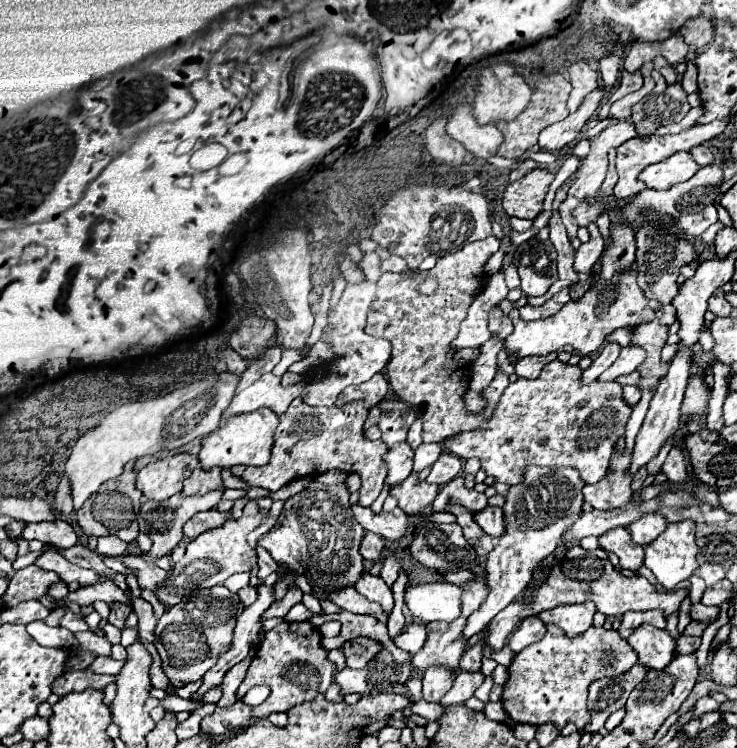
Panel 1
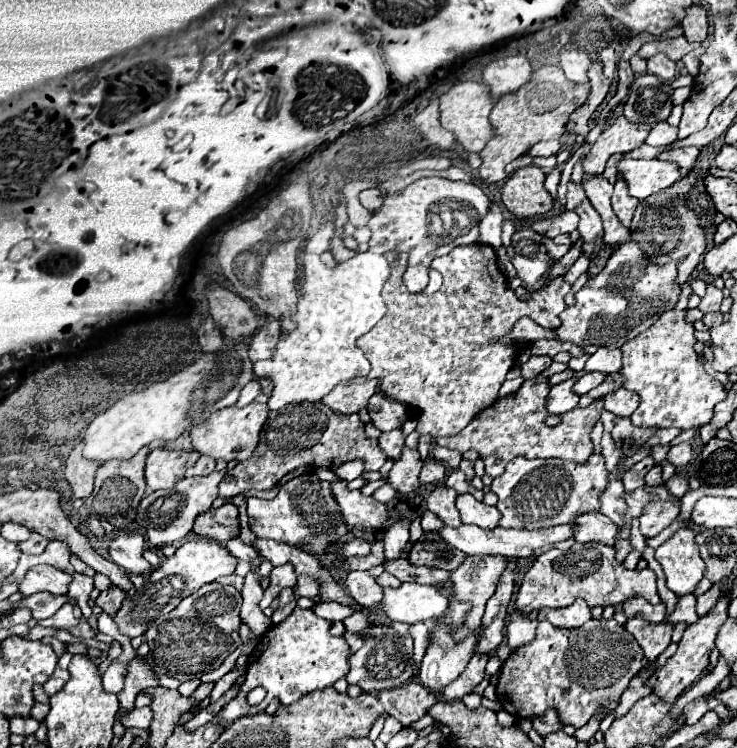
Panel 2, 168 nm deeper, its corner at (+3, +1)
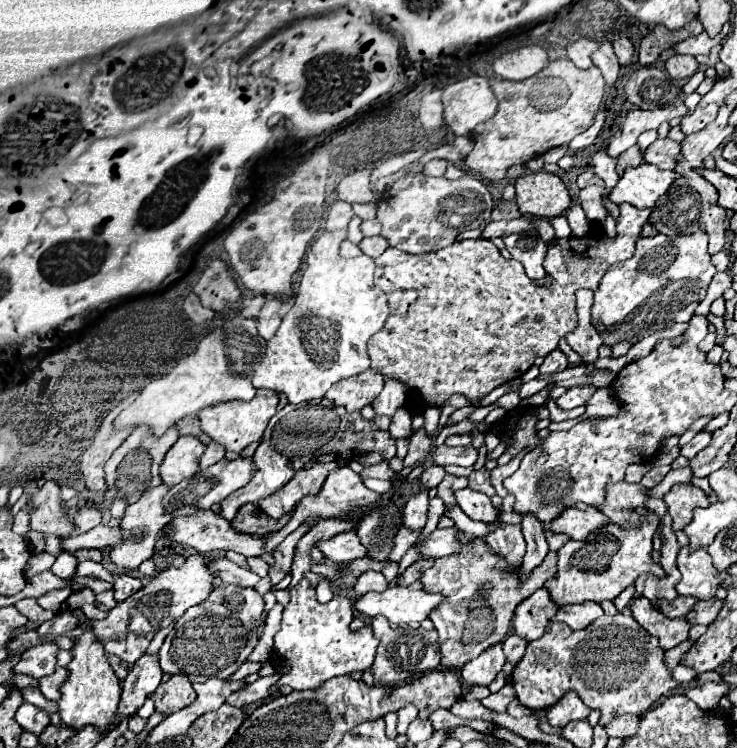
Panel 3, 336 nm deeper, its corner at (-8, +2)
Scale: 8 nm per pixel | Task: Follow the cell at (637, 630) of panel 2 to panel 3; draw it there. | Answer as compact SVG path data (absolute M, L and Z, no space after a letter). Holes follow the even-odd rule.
M638 596L632 600L630 604L632 616L636 618L636 622L652 636L656 636L660 640L660 648L662 650L670 650L674 646L678 646L680 642L684 642L688 638L688 630L690 626L684 622L684 618L676 618L670 620L666 618L656 606L652 606L652 602L644 596Z

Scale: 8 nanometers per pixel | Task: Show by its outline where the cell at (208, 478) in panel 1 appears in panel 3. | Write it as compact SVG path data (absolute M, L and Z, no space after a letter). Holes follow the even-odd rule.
M210 442L210 444L206 446L206 452L204 452L202 458L200 458L200 468L208 468L208 466L216 464L216 462L222 460L222 458L224 458L224 448L222 448L220 444L216 444L216 442Z

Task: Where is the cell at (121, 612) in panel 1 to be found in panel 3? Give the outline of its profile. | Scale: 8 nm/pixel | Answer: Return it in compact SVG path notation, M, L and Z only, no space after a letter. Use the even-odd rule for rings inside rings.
M126 574L114 576L114 598L116 598L116 602L126 600L128 596L132 596L140 588L142 588L142 580L138 580L138 578L132 578Z

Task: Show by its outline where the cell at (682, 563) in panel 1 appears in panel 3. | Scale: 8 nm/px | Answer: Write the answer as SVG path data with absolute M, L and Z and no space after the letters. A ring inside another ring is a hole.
M684 546L678 554L678 570L682 580L676 584L680 596L694 596L698 600L712 600L720 586L720 574L712 566L712 558L706 550L690 552Z

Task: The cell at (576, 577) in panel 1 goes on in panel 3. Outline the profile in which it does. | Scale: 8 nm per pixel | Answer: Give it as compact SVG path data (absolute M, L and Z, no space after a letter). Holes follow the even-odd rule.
M638 506L636 514L640 516L640 526L622 528L608 522L600 530L594 530L586 540L568 540L558 550L558 578L546 582L546 588L556 604L582 604L586 600L600 604L604 600L614 600L624 588L634 584L642 572L650 572L658 578L664 576L662 566L656 564L650 556L652 536L660 524L660 518L644 506Z

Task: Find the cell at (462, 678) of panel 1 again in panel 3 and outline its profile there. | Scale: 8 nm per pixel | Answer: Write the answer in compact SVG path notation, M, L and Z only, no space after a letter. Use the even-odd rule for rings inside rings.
M494 644L492 648L484 650L478 658L468 662L460 670L460 676L466 682L466 686L474 686L474 684L488 686L498 676L504 664L506 664L506 656L502 652L502 644Z

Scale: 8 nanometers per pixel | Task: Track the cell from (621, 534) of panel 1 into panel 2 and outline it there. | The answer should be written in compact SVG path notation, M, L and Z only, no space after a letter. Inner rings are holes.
M589 513L589 515L579 515L577 517L577 535L575 541L579 543L603 543L613 547L617 543L617 525L601 515L601 513Z

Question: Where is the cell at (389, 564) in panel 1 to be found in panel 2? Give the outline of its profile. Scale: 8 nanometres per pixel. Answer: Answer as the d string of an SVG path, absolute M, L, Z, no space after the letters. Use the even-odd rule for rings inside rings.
M409 519L393 523L385 531L385 539L383 539L383 543L385 543L385 559L389 559L389 561L399 559L403 547L407 545L407 541L409 541Z

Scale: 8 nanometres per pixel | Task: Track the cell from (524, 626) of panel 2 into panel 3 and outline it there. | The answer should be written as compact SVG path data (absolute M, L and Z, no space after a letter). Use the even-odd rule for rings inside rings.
M540 588L522 604L518 604L514 612L514 630L518 636L532 642L544 634L544 618L552 618L556 612L558 604L552 602L546 588Z

